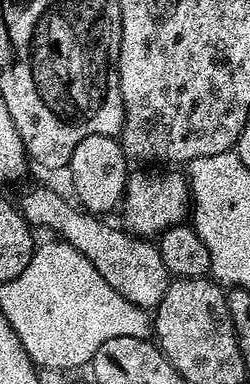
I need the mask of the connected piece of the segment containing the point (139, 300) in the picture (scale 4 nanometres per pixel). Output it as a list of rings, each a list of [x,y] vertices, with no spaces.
[[[31,188],[17,200],[17,207],[32,229],[44,228],[47,232],[56,232],[59,235],[56,237],[62,243],[73,246],[81,254],[85,254],[85,258],[93,262],[97,274],[101,274],[101,278],[105,278],[105,282],[109,282],[109,286],[113,286],[113,290],[117,290],[121,298],[133,302],[138,308],[154,310],[161,298],[165,298],[165,290],[169,283],[169,273],[165,262],[161,262],[158,247],[150,239],[140,238],[122,227],[119,229],[106,224],[103,221],[106,219],[68,200],[51,188]]]

